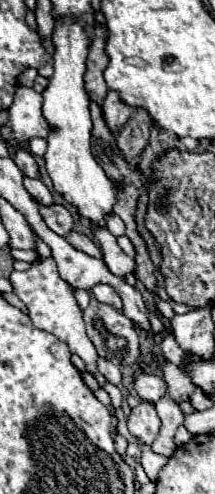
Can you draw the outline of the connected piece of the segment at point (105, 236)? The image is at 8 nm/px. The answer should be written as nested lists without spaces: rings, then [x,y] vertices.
[[[91,225],[91,229],[93,229],[93,235],[95,235],[95,237],[99,239],[99,243],[101,243],[103,261],[107,263],[109,271],[111,271],[113,275],[119,275],[121,279],[123,279],[125,275],[133,273],[135,261],[121,251],[121,247],[117,245],[117,239],[111,235],[111,231],[109,231],[107,227],[99,227],[99,225]]]

